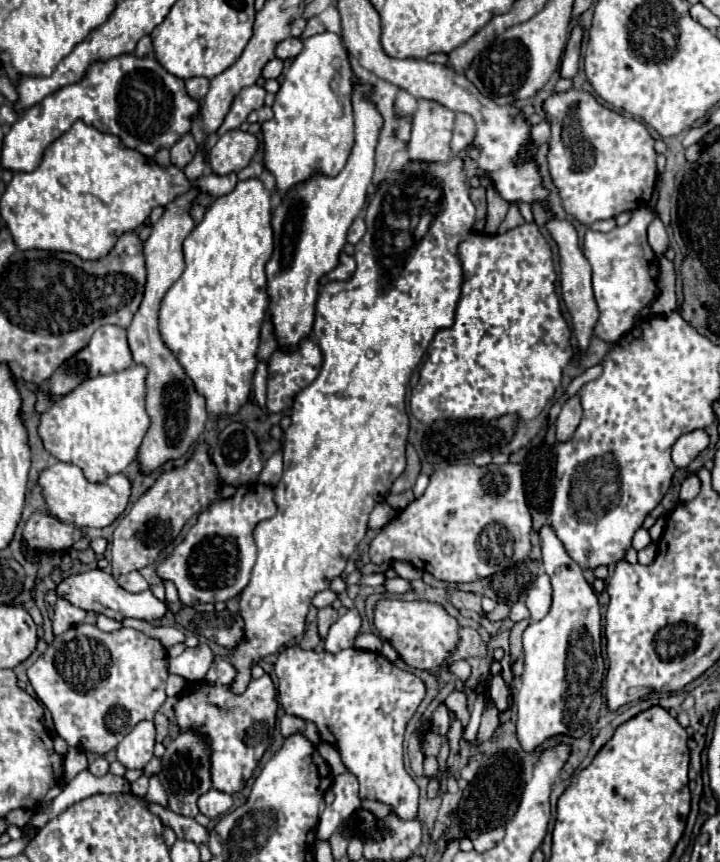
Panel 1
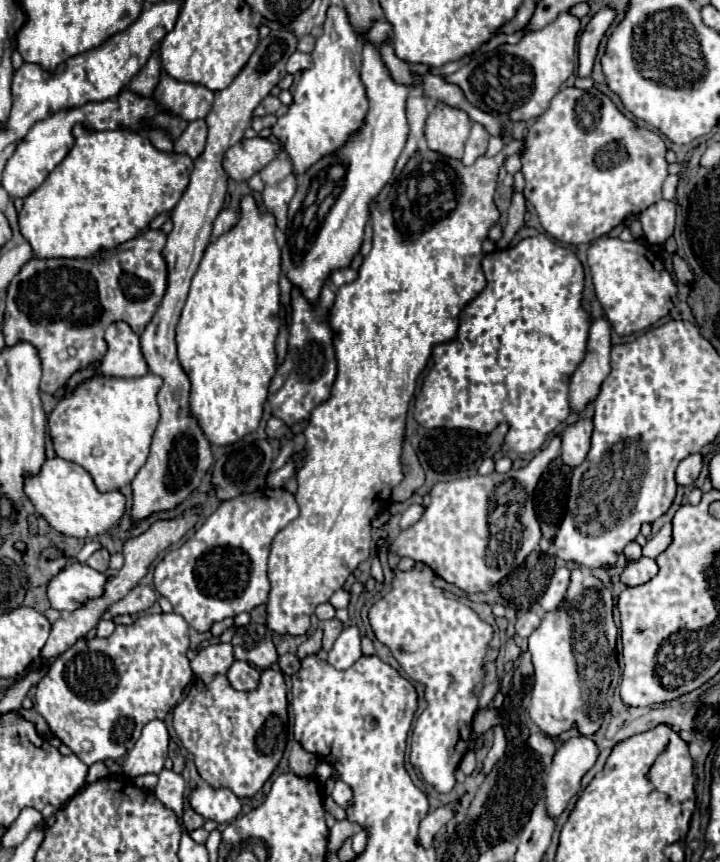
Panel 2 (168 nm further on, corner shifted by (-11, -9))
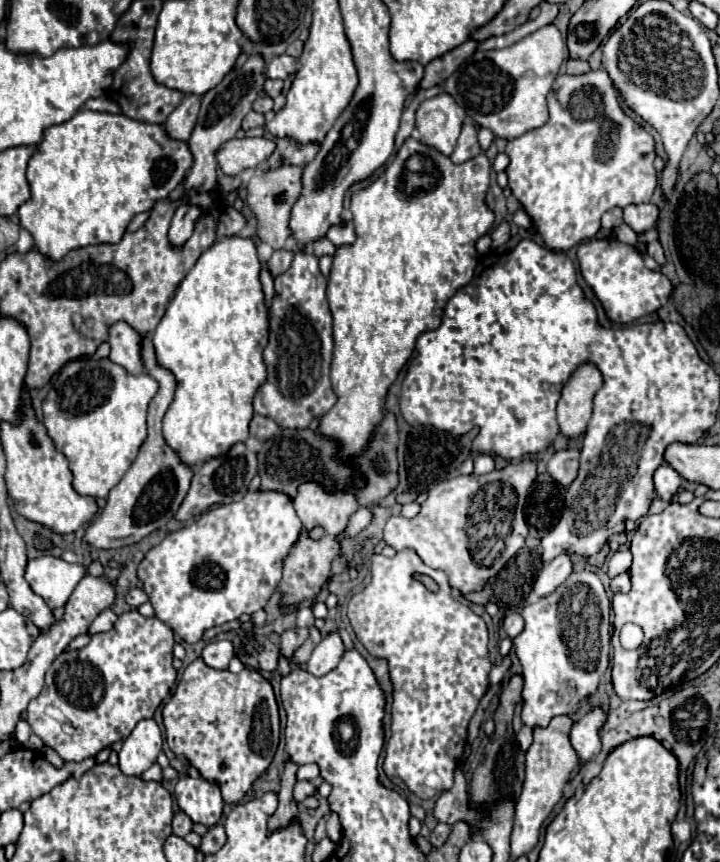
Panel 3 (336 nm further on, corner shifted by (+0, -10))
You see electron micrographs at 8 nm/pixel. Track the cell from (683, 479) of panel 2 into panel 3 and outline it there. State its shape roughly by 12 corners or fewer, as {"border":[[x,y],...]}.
{"border":[[671,465],[655,471],[655,491],[661,499],[677,493],[683,477]]}

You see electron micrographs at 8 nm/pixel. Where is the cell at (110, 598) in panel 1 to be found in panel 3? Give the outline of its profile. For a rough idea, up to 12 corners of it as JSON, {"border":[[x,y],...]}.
{"border":[[57,557],[27,563],[25,579],[43,601],[63,607],[85,577]]}

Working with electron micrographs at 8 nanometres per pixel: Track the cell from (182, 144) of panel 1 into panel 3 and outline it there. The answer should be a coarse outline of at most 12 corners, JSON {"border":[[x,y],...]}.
{"border":[[187,95],[165,121],[171,139],[187,141],[197,121],[199,95]]}

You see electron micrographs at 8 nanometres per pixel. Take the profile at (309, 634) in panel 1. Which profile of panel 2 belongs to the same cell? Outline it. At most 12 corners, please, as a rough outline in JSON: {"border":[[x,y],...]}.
{"border":[[314,630],[300,646],[298,658],[322,648],[322,630]]}

